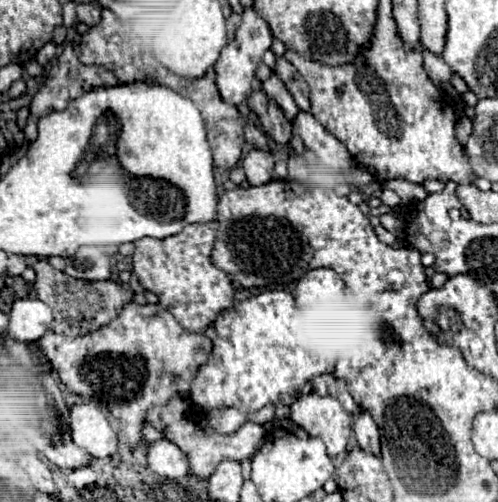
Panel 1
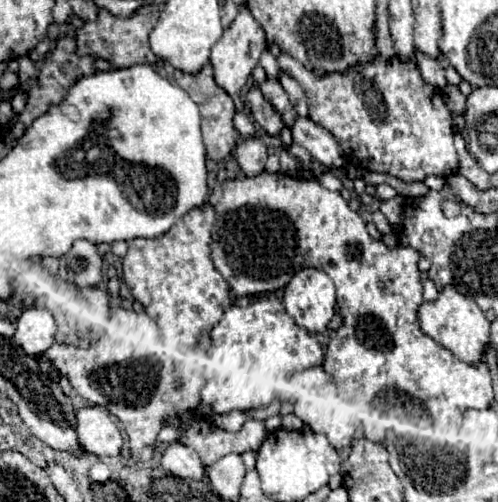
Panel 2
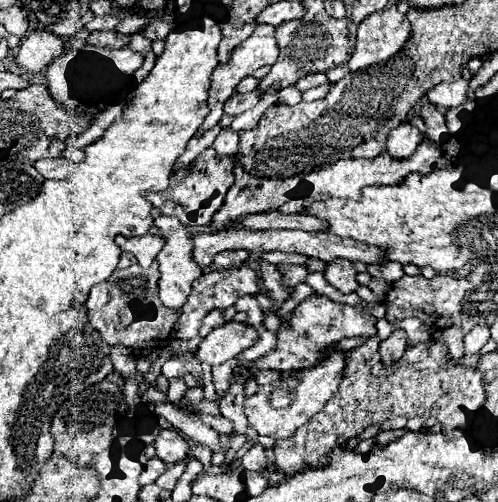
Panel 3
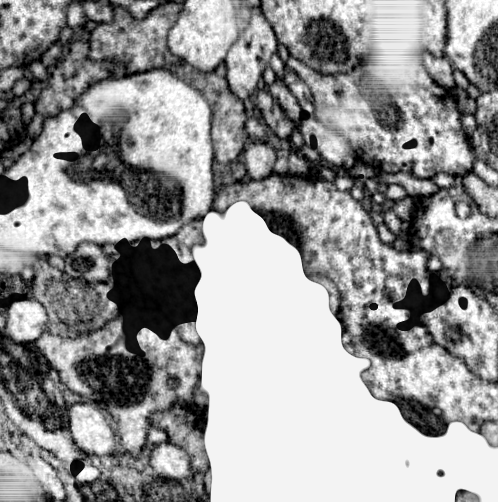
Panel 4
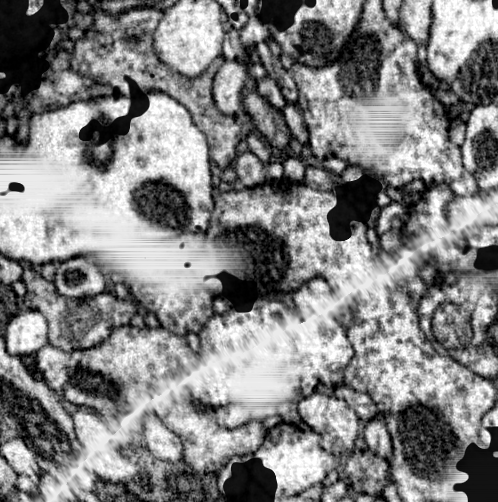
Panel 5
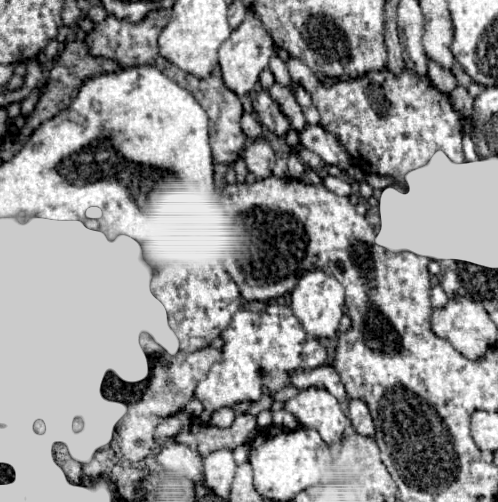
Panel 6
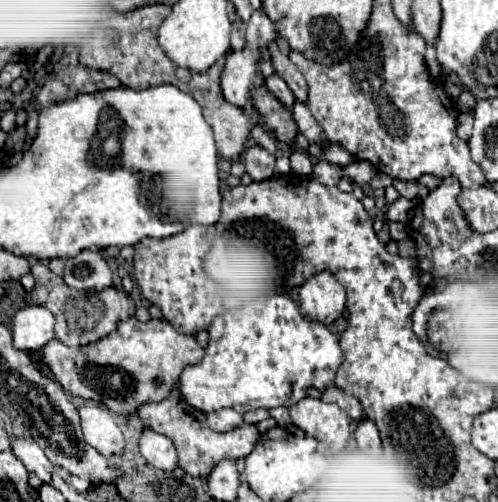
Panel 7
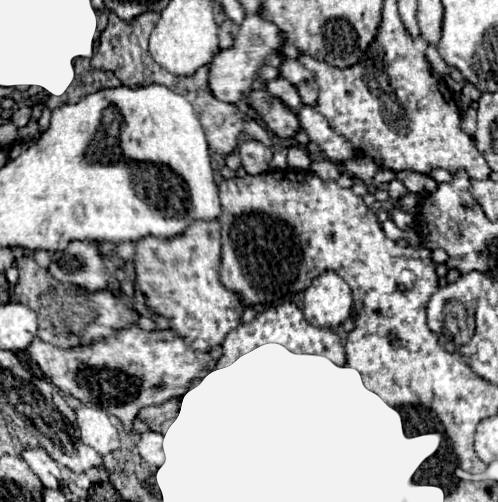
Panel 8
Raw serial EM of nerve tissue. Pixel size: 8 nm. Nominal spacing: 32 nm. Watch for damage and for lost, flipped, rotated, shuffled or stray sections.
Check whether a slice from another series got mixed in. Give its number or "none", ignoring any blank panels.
3

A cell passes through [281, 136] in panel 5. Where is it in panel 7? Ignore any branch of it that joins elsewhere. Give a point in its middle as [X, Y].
[278, 119]

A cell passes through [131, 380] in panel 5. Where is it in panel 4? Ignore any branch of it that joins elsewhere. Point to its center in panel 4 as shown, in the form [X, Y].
[139, 363]

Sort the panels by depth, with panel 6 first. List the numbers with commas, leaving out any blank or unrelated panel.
6, 2, 4, 1, 8, 7, 5

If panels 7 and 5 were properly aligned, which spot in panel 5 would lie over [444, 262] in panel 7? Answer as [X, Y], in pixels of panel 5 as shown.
[451, 255]

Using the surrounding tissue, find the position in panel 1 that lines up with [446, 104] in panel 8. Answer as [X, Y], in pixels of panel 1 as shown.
[442, 112]

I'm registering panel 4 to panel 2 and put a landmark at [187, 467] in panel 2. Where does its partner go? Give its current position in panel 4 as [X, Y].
[181, 468]

